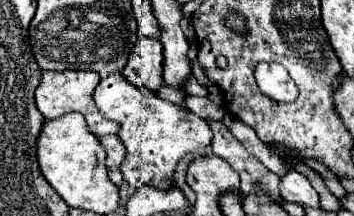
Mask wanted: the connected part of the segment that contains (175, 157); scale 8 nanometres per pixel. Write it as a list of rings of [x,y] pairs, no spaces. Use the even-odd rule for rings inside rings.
[[[118,71],[116,75],[110,75],[108,79],[102,79],[98,83],[98,87],[94,89],[94,101],[106,119],[114,119],[122,127],[118,137],[126,147],[126,157],[120,171],[124,175],[124,181],[132,187],[172,187],[172,173],[180,157],[210,145],[212,131],[204,119],[196,117],[194,113],[188,115],[178,105],[162,101],[148,89],[138,89],[136,85],[128,83],[128,79],[124,79],[124,75]]]

